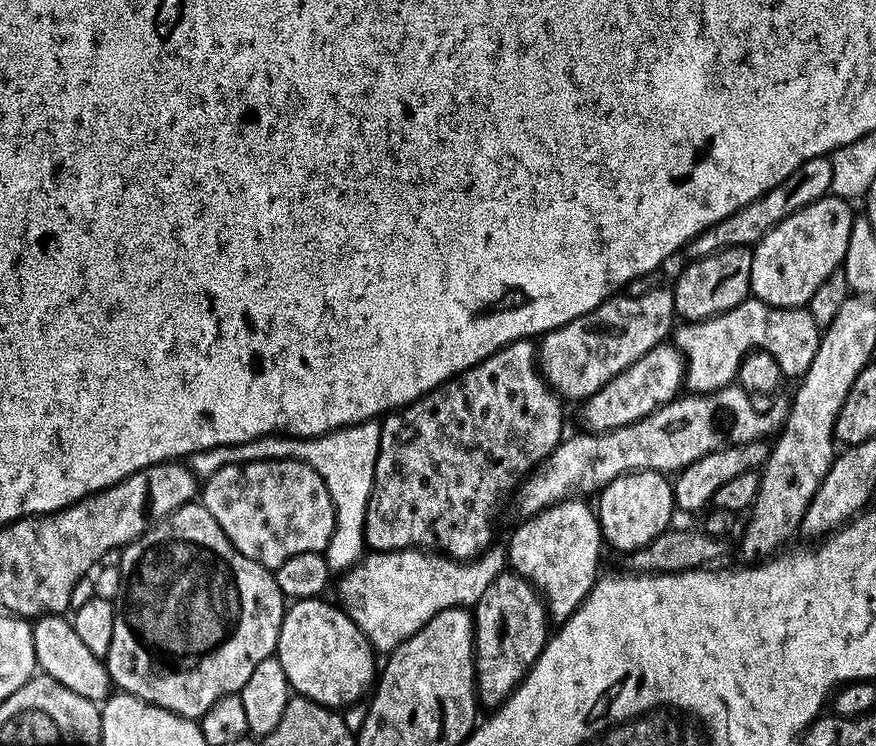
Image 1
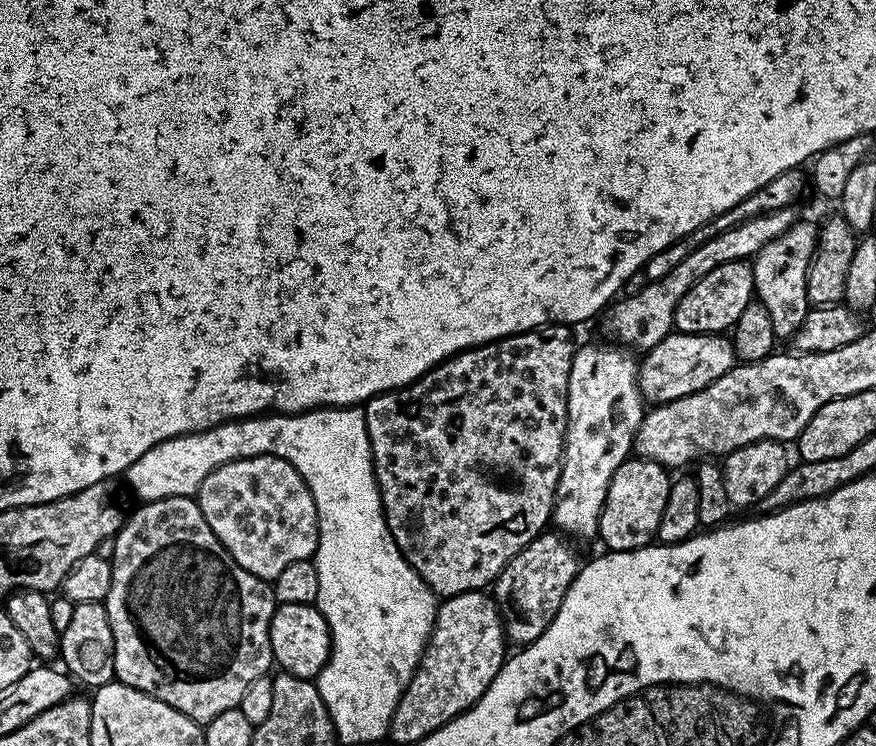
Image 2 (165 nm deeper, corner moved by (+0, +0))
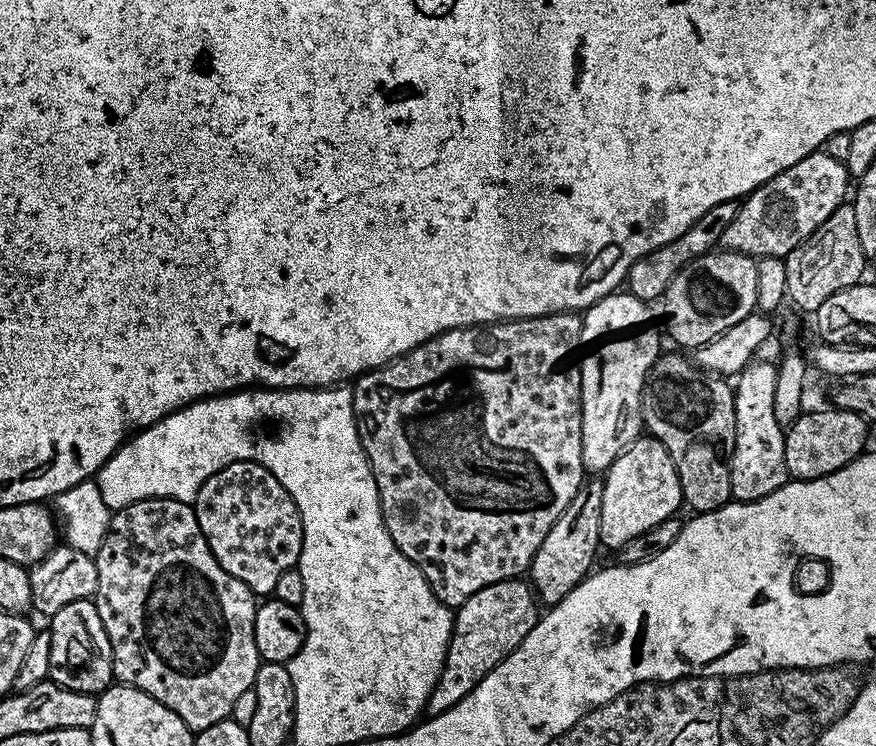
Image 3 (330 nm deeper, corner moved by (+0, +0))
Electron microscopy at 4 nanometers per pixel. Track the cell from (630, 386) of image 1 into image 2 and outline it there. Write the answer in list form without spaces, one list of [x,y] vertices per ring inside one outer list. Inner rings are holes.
[[[673,331],[658,346],[647,349],[645,356],[638,364],[638,383],[641,397],[652,406],[668,404],[710,386],[737,363],[736,350],[727,335],[702,332]]]

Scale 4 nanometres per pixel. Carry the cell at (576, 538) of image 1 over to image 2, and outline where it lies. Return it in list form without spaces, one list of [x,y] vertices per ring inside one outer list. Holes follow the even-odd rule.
[[[580,344],[568,375],[568,432],[564,436],[564,465],[556,487],[551,523],[565,537],[595,537],[614,470],[629,459],[636,432],[644,420],[645,401],[640,395],[638,360],[631,351],[608,344]]]

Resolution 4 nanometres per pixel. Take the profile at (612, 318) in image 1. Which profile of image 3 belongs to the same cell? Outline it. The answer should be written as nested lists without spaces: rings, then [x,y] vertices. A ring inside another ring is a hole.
[[[823,150],[811,152],[802,158],[802,162],[794,162],[794,166],[782,170],[762,187],[743,197],[742,206],[730,226],[726,226],[719,247],[753,258],[791,257],[804,243],[804,239],[818,230],[818,226],[822,226],[822,222],[826,222],[826,218],[830,218],[830,214],[834,214],[834,210],[845,203],[849,192],[847,164],[838,158],[830,158],[830,154]]]

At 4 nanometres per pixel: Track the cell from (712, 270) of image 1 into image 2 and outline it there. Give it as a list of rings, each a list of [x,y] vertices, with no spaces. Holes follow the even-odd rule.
[[[746,260],[726,262],[726,266],[718,266],[706,274],[678,302],[676,311],[677,332],[702,332],[705,334],[724,334],[738,322],[738,314],[746,310],[746,306],[754,298],[756,283],[752,277],[752,264]]]

